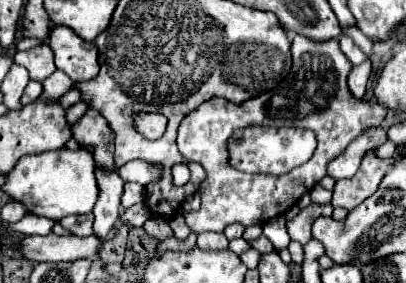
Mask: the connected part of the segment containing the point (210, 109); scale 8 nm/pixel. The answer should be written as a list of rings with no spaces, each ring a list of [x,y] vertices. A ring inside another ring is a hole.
[[[294,35],[292,41],[292,69],[288,73],[288,77],[274,87],[272,91],[248,99],[240,105],[226,101],[222,97],[214,97],[206,103],[202,103],[198,109],[194,109],[192,113],[188,113],[180,127],[178,127],[178,147],[182,147],[182,153],[186,159],[196,159],[202,161],[202,167],[206,171],[206,179],[202,181],[200,193],[202,193],[202,207],[196,213],[186,213],[186,225],[190,227],[192,233],[202,233],[204,231],[223,232],[226,225],[232,223],[240,223],[244,227],[250,225],[264,225],[270,219],[286,213],[292,205],[296,205],[298,199],[302,199],[324,175],[326,175],[326,165],[336,159],[340,153],[344,153],[344,149],[358,139],[366,129],[370,127],[378,127],[384,117],[386,117],[386,107],[378,105],[376,101],[364,101],[364,99],[356,99],[352,97],[350,89],[348,89],[348,73],[350,73],[350,61],[344,57],[344,53],[340,51],[338,39],[334,41],[324,41],[324,43],[314,43],[314,41],[306,41],[306,37],[298,37]],[[248,125],[254,127],[310,127],[316,133],[318,139],[318,147],[312,155],[312,159],[304,165],[300,165],[298,169],[292,169],[290,173],[282,175],[282,177],[262,177],[262,175],[248,175],[242,173],[234,167],[228,165],[228,139],[234,135],[234,131],[244,129]]]

